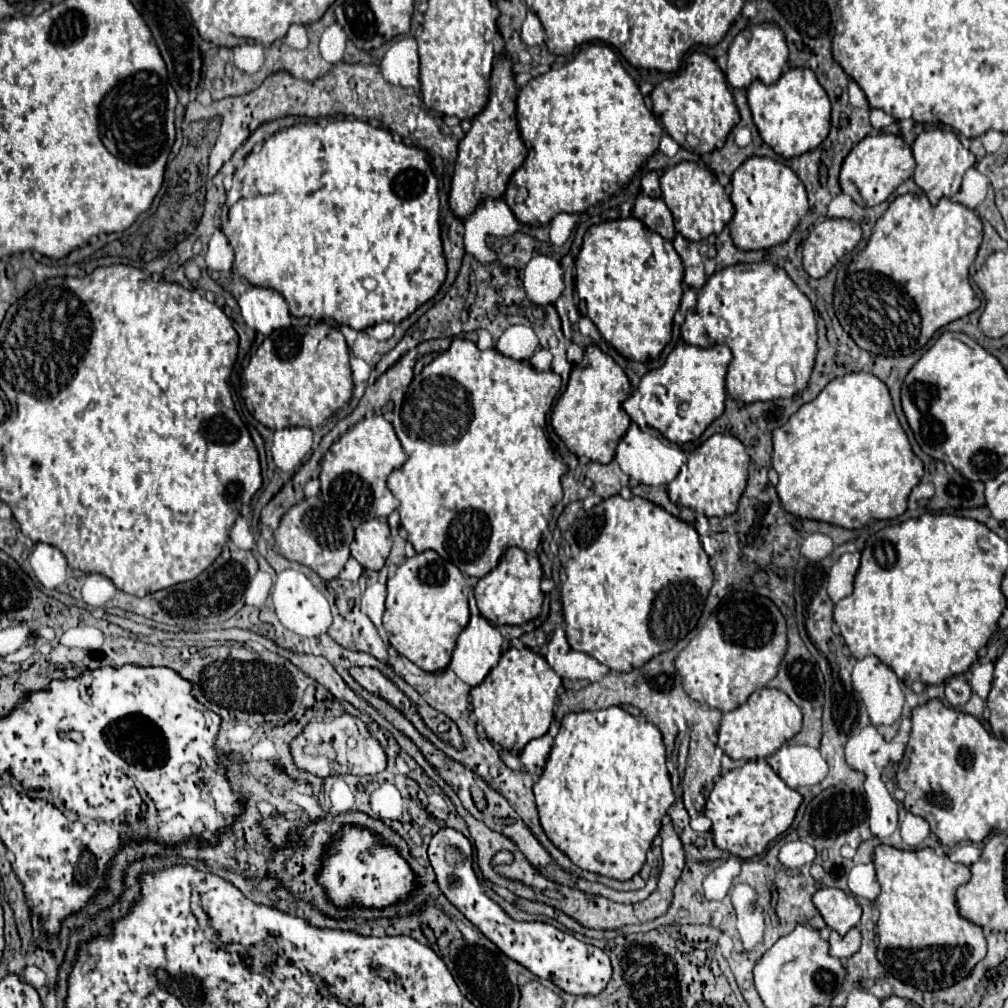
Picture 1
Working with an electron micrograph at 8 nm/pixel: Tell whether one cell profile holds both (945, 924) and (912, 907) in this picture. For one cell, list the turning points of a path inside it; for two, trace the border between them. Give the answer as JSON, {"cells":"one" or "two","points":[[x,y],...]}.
{"cells":"one","points":[[943,926]]}

